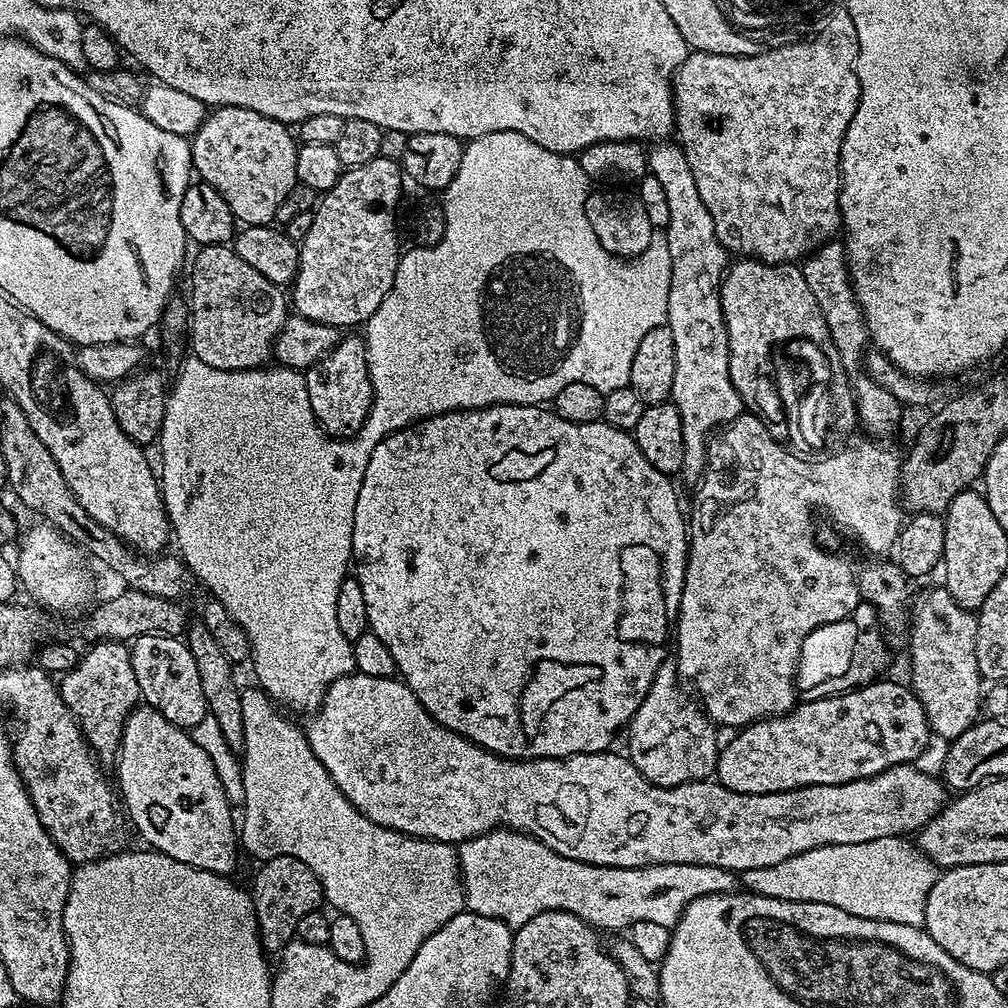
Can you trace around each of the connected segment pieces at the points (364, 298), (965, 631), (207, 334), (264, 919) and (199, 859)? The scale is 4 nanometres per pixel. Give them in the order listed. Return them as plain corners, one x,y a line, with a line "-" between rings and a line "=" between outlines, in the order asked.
379,155
376,159
366,162
357,168
349,168
338,178
338,182
329,192
319,197
314,209
313,222
310,230
298,244
298,263
296,266
296,278
290,285
290,304
295,315
305,316
307,320
313,320
319,324
330,324
337,330
348,330
351,324
363,325
382,306
386,294
391,290
392,283
396,277
396,271
400,265
402,247
400,240
396,237
396,207
400,204
400,180
402,181
402,168
395,160
387,160
385,156
=
937,586
922,593
917,606
915,603
910,628
913,628
910,687
922,702
931,735
951,742
971,724
977,723
982,712
982,677
976,657
976,616
969,609
958,606
947,588
=
205,244
192,264
190,297
190,352
195,359
227,372
241,372
269,363
276,336
290,316
283,287
258,274
238,258
228,244
=
274,856
265,861
257,870
250,887
252,909
256,912
256,929
260,931
260,944
265,953
280,954
287,944
292,943
298,918
321,907
324,891
319,878
314,870
310,870
310,866
306,866
306,862
298,862
298,858
293,856
=
137,706
129,712
124,723
114,767
120,779
118,792
123,807
124,804
128,807
128,816
133,826
140,831
141,838
148,843
145,845
161,852
163,856
186,862
195,868
221,874
231,873
231,868
236,864
236,848
238,852
238,832
234,824
232,828
234,808
224,796
214,762
210,762
206,750
194,742
192,735
177,724
171,724
156,708

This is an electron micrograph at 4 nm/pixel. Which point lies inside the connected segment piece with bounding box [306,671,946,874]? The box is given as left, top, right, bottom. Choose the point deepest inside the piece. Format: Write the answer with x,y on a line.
395,763

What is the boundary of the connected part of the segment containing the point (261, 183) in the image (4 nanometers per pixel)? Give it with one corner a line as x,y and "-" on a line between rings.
216,106
205,115
202,126
190,137
192,167
203,183
214,186
241,225
271,225
282,198
298,183
297,141
274,118
238,106

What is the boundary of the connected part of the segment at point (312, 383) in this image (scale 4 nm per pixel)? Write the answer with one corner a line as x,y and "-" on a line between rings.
345,335
324,359
307,369
308,397
316,421
329,436
355,437
372,409
372,378
368,375
370,361
363,339

